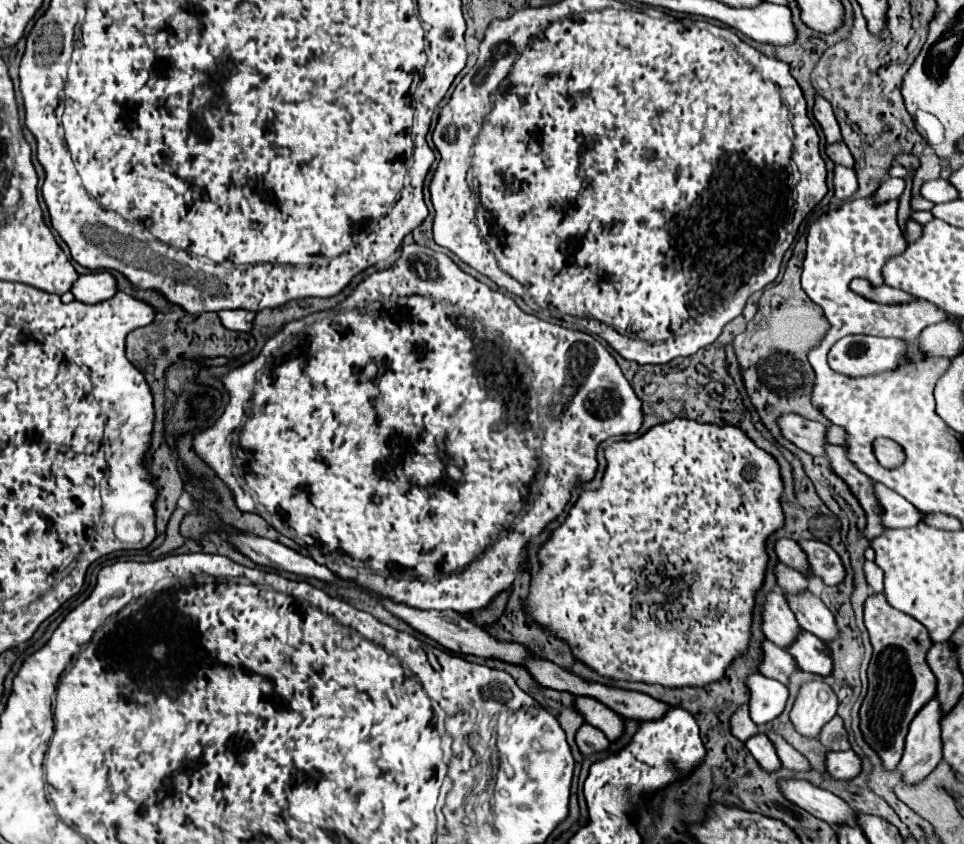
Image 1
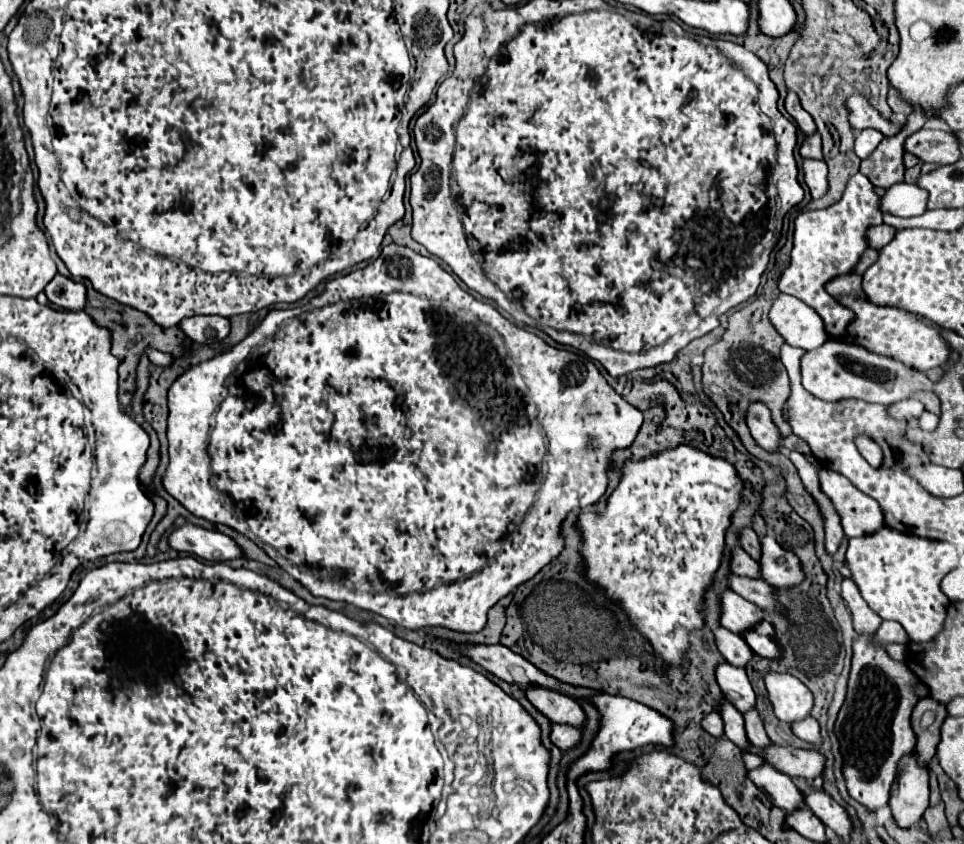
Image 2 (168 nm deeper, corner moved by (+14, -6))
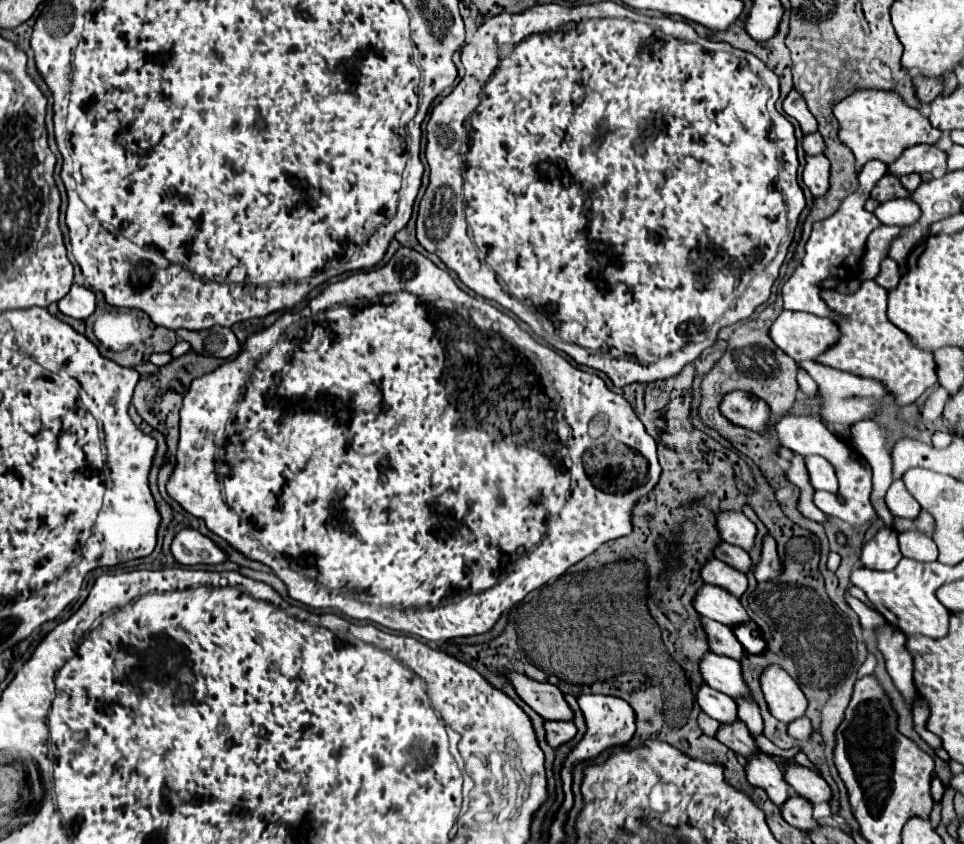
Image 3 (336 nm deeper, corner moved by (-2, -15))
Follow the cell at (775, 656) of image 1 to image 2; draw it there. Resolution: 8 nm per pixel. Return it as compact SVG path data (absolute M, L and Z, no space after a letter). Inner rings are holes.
M722 626L714 630L714 638L716 638L716 646L720 650L720 654L724 654L724 658L734 664L734 666L746 666L748 660L752 658L752 650L750 646L744 642L742 636L732 634L730 630L724 630Z

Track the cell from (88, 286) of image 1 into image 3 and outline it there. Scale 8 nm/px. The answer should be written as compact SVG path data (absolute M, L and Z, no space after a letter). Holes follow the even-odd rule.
M74 285L70 289L70 293L58 301L58 307L64 315L74 317L74 319L88 319L94 309L96 309L96 301L94 301L94 293L82 285Z

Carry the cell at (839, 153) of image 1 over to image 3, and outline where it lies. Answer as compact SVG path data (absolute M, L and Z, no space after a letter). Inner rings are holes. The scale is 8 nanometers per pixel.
M812 133L812 135L804 135L802 147L806 155L822 155L826 151L826 141L820 133Z

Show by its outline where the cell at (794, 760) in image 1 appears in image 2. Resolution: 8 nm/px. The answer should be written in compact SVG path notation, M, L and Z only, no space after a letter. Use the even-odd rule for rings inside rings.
M752 708L750 712L746 712L746 714L744 714L744 720L746 720L746 722L744 722L744 728L746 728L748 740L750 740L752 744L756 744L756 746L760 746L760 748L772 744L770 738L766 736L766 732L764 732L764 726L762 726L762 720L760 720L756 708Z

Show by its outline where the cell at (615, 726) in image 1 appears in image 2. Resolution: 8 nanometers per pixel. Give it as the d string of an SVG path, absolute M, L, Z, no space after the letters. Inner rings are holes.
M528 686L524 690L528 702L554 724L570 724L580 728L584 724L584 712L578 702L566 694L560 694L542 686Z

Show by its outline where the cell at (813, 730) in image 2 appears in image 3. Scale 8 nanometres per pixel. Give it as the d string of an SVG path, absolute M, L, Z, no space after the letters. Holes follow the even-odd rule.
M800 717L796 721L792 721L788 725L788 733L796 739L796 741L810 741L812 737L812 723L808 717Z

